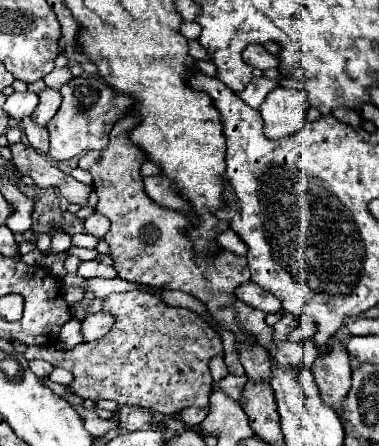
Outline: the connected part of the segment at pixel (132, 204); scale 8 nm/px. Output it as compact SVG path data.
M136 117L120 119L112 129L108 147L100 151L86 151L78 161L78 167L86 169L94 177L92 185L98 195L96 211L106 215L112 223L110 231L104 235L104 241L110 247L108 255L118 277L160 289L180 289L202 301L208 309L210 319L220 329L246 337L250 343L266 349L278 367L300 367L302 343L276 343L272 333L274 329L264 321L266 313L244 305L234 295L236 287L250 281L246 257L238 257L226 249L210 257L196 255L190 239L184 235L184 229L188 225L186 217L180 211L162 209L146 197L140 175L140 165L146 161L146 155L142 155L142 151L136 149L128 139L128 131L136 123Z

